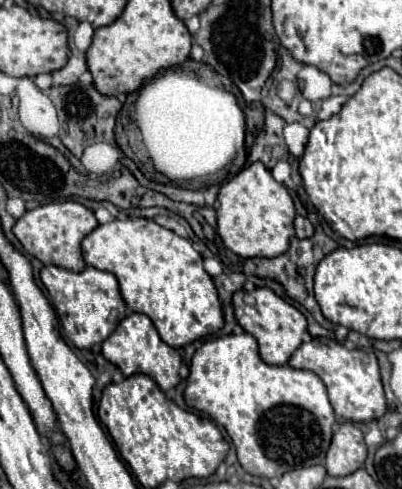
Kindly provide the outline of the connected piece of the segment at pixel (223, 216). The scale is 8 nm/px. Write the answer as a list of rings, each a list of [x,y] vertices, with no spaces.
[[[262,162],[244,168],[232,180],[222,184],[217,197],[218,234],[228,250],[242,258],[274,258],[288,250],[294,238],[294,202],[288,190],[276,182]]]

